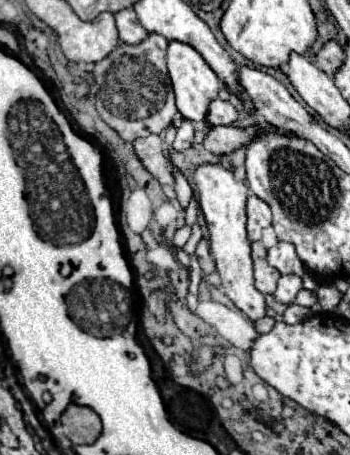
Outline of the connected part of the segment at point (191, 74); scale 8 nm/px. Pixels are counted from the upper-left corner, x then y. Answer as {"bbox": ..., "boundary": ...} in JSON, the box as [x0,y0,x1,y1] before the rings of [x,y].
{"bbox":[167,42,221,122],"boundary":[[[169,42],[167,68],[169,68],[171,82],[173,82],[175,98],[177,98],[177,110],[181,112],[181,116],[185,120],[205,122],[205,118],[209,114],[209,104],[213,100],[217,100],[219,90],[221,90],[221,82],[215,76],[215,72],[205,64],[205,60],[191,46],[181,44],[181,42]]]}

